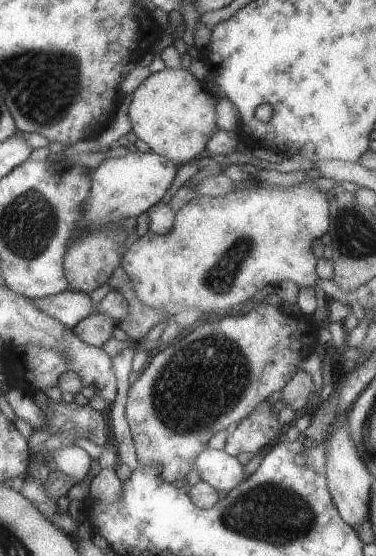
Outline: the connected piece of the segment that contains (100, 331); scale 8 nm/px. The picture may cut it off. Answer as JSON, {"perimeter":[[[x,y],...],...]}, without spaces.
{"perimeter":[[[97,313],[80,320],[72,330],[83,342],[96,347],[102,347],[111,338],[117,322],[109,314]]]}

